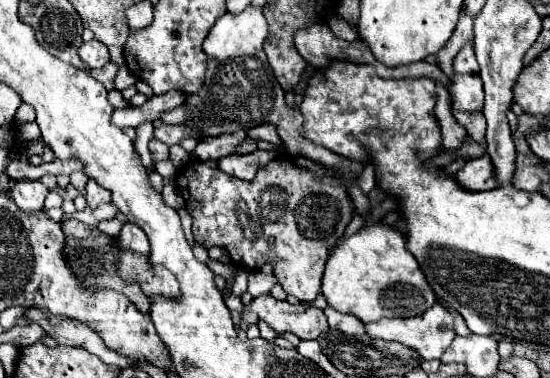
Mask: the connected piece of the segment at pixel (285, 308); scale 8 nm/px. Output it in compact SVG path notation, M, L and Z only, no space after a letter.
M271 294L253 298L253 302L246 306L265 320L275 332L291 332L301 340L313 340L319 334L329 330L327 318L323 310L313 308L309 304L289 304L287 300L275 300Z

